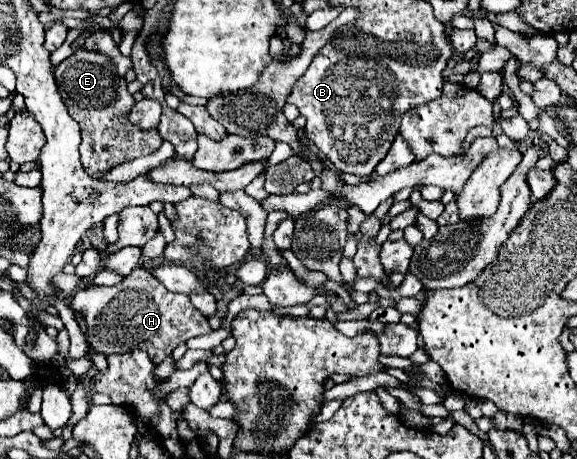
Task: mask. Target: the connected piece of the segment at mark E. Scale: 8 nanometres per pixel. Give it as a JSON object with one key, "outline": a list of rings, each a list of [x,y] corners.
{"outline":[[[76,50],[70,58],[58,64],[56,84],[70,116],[80,124],[82,144],[80,156],[88,176],[102,178],[112,168],[130,162],[138,156],[148,156],[162,146],[158,130],[140,130],[126,120],[126,110],[132,108],[134,98],[126,88],[126,80],[116,76],[112,62],[100,52]]]}

